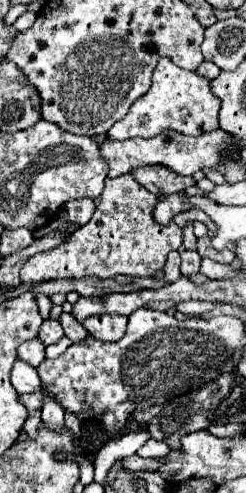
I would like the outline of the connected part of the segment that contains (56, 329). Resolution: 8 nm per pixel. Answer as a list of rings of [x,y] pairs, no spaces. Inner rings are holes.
[[[46,319],[40,327],[40,333],[38,333],[38,339],[44,343],[44,345],[50,345],[50,343],[56,343],[58,339],[64,337],[64,331],[62,331],[62,325],[54,319]]]

